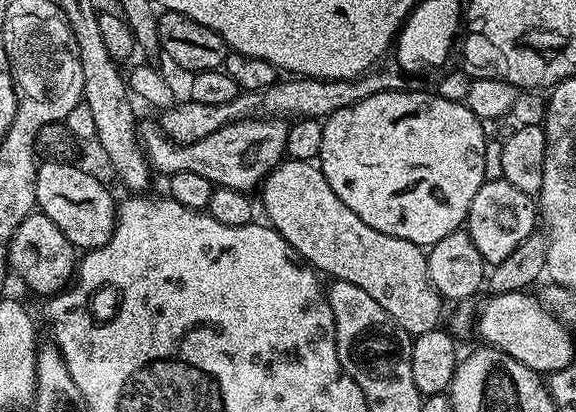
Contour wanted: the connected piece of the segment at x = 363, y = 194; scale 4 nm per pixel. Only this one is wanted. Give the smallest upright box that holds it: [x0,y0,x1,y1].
[319,88,487,248]

